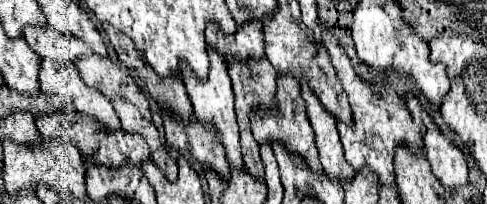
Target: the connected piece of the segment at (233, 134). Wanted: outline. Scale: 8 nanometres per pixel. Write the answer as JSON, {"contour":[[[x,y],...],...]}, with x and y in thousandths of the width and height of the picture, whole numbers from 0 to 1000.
{"contour":[[[423,225],[427,245],[427,284],[431,284],[431,343],[427,343],[427,382],[423,392],[411,392],[394,333],[378,304],[370,314],[370,353],[374,353],[374,392],[378,392],[378,422],[382,422],[382,451],[394,490],[394,520],[398,520],[398,569],[411,588],[411,598],[423,598],[431,618],[439,618],[448,637],[448,657],[456,667],[460,686],[460,725],[464,725],[464,765],[468,765],[468,794],[476,804],[493,804],[497,794],[497,745],[493,745],[493,637],[489,637],[489,608],[485,608],[485,559],[480,559],[480,461],[476,461],[476,412],[472,412],[472,373],[468,373],[468,343],[464,343],[464,304],[460,284],[431,225]]]}

